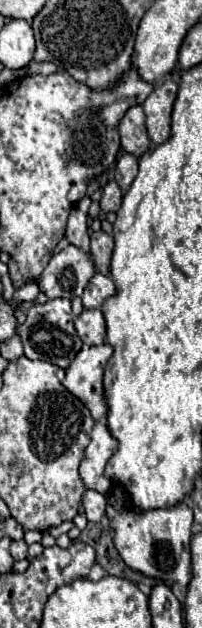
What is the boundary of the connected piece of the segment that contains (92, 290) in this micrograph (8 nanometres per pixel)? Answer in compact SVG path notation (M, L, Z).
M96 273L82 293L82 305L84 309L98 309L114 293L116 293L114 281L102 273Z

